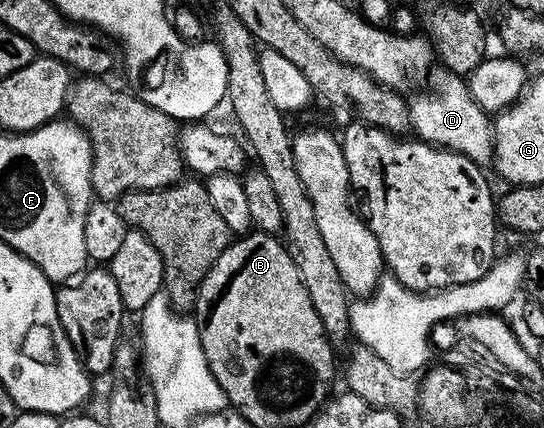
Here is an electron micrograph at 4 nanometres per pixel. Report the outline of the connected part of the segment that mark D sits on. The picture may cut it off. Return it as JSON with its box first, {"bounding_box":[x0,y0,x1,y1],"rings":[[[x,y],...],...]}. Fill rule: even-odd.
{"bounding_box":[408,71,493,167],"rings":[[[435,71],[430,74],[428,84],[433,89],[414,92],[413,97],[408,98],[412,132],[417,132],[414,134],[420,140],[431,145],[467,155],[467,159],[479,167],[488,166],[493,160],[493,121],[490,114],[473,101],[468,84],[454,73]]]}

